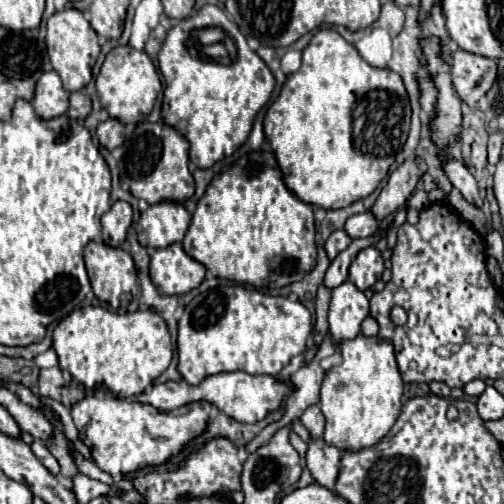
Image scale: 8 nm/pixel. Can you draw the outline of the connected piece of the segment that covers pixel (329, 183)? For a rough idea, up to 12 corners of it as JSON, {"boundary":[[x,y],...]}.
{"boundary":[[319,30],[263,128],[287,188],[369,196],[407,140],[393,70]]}

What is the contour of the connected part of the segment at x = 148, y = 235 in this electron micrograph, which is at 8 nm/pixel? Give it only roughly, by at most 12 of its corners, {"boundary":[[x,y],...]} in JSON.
{"boundary":[[157,202],[141,212],[143,246],[181,242],[191,214],[179,202]]}

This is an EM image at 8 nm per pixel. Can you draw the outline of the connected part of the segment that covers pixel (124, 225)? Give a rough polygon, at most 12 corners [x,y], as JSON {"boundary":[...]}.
{"boundary":[[115,202],[103,216],[103,242],[121,246],[133,220],[127,202]]}

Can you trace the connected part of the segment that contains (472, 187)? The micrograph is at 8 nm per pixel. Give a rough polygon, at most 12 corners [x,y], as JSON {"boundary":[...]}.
{"boundary":[[457,160],[445,164],[451,184],[473,206],[483,206],[477,182]]}

